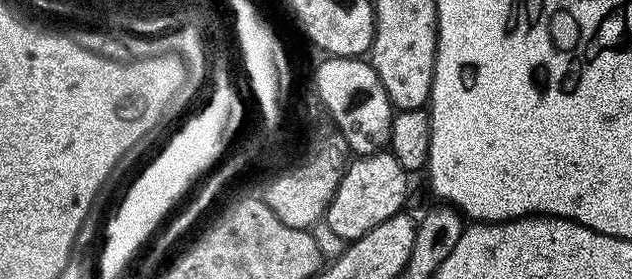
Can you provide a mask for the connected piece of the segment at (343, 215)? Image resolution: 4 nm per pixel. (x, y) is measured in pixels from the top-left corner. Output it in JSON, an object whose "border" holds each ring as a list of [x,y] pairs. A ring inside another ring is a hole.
{"border":[[[388,149],[354,158],[346,166],[339,189],[335,189],[335,197],[331,197],[329,208],[325,210],[323,222],[346,241],[363,237],[363,233],[371,233],[375,225],[387,221],[387,217],[402,214],[404,207],[401,206],[409,195],[409,179],[410,172],[405,171],[399,161],[395,161],[393,152]]]}

